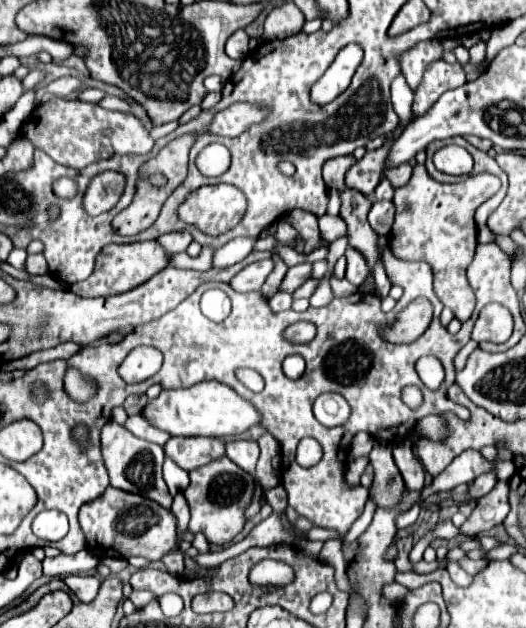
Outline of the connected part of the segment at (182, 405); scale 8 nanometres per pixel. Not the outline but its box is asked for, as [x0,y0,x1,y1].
[143,381,261,439]

